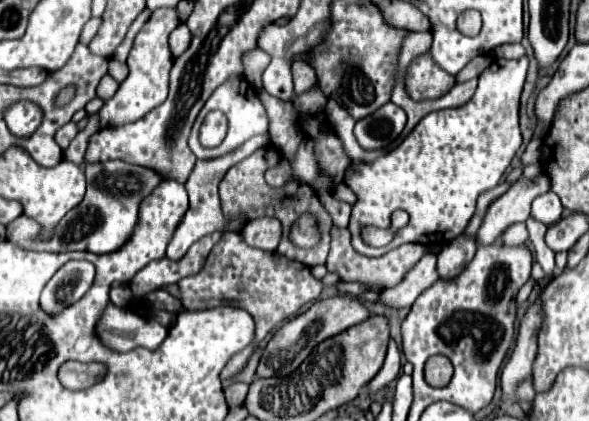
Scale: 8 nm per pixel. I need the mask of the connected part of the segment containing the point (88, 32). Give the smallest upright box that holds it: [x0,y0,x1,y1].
[80,19,100,45]

